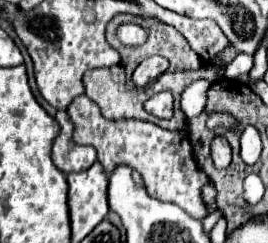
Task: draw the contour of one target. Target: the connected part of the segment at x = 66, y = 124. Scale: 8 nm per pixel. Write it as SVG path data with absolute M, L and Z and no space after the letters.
M66 111L56 113L56 121L60 125L60 133L52 143L52 161L64 173L88 169L96 161L96 149L86 145L76 145L72 141L72 121Z

